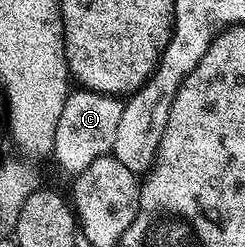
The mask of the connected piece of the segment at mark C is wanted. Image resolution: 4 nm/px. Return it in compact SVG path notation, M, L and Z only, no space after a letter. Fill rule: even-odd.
M85 88L73 89L64 102L63 111L56 126L56 139L53 140L52 156L72 176L76 176L93 160L107 157L116 140L117 125L123 101L115 95L103 94Z

